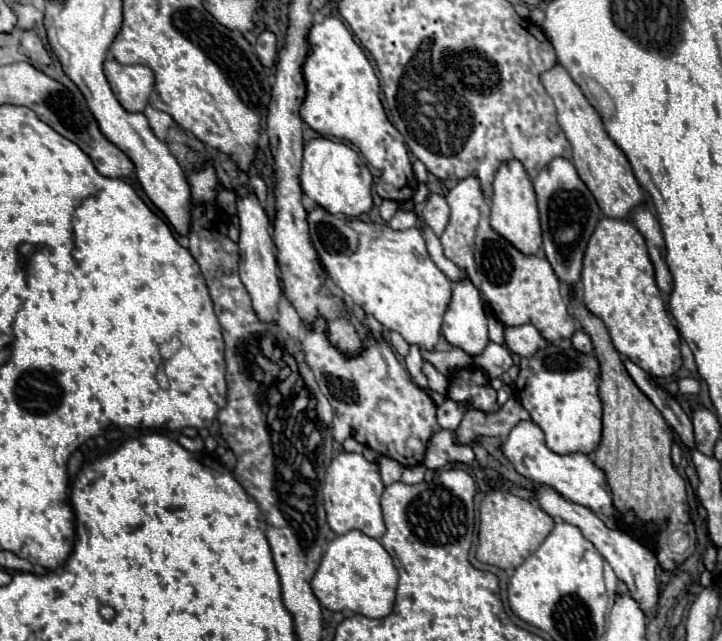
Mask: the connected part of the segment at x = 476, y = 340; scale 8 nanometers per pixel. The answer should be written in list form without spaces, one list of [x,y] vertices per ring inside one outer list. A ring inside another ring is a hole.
[[[470,281],[454,283],[452,301],[442,323],[442,335],[452,347],[462,349],[470,357],[480,355],[490,343],[480,293]]]

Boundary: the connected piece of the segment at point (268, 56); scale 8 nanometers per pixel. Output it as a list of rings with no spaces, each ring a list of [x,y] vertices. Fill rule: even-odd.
[[[264,31],[260,37],[258,37],[258,43],[254,47],[256,55],[260,57],[260,63],[264,67],[272,67],[274,65],[274,59],[276,59],[276,37],[270,33],[270,31]]]

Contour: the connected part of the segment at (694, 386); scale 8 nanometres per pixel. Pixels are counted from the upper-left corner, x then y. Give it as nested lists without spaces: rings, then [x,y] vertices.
[[[684,378],[679,381],[679,391],[684,395],[695,395],[701,391],[701,385],[694,378]]]

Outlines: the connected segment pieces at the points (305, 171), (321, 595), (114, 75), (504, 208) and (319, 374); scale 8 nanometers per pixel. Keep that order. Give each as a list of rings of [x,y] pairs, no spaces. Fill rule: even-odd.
[[[322,136],[312,139],[304,147],[300,183],[302,183],[302,191],[332,215],[360,217],[366,215],[374,205],[372,175],[364,165],[364,161],[358,157],[358,153],[342,141],[332,141]]]
[[[348,531],[330,541],[322,563],[312,579],[312,591],[322,607],[330,611],[352,611],[370,619],[386,617],[396,599],[398,571],[392,557],[380,545],[380,541],[364,535],[362,531]]]
[[[108,59],[104,63],[104,73],[116,99],[126,111],[144,111],[154,85],[154,75],[150,67],[122,65]]]
[[[508,161],[496,173],[490,225],[496,233],[500,233],[508,243],[512,243],[524,255],[536,255],[542,247],[542,229],[536,207],[536,195],[520,161]]]
[[[366,315],[364,325],[372,329],[374,343],[368,345],[358,357],[346,359],[336,347],[330,345],[326,337],[326,323],[318,317],[314,329],[306,333],[306,341],[302,343],[306,363],[314,371],[322,393],[334,407],[332,433],[338,443],[352,437],[404,467],[416,467],[422,463],[432,435],[442,431],[436,423],[436,403],[412,381],[406,367],[386,345],[382,339],[382,325],[372,315]]]

